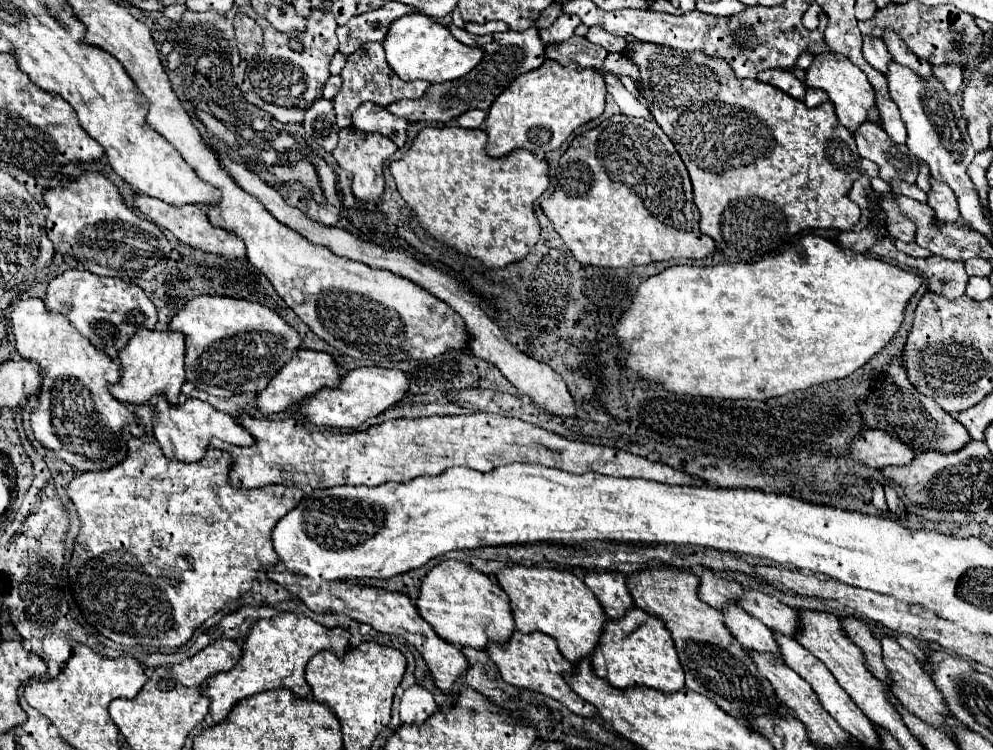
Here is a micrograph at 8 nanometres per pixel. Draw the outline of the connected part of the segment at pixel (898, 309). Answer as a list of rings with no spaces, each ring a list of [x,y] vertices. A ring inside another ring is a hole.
[[[804,235],[796,245],[784,251],[784,255],[774,255],[758,263],[732,263],[732,265],[712,265],[712,267],[674,265],[664,269],[664,273],[658,273],[640,285],[632,307],[616,323],[616,337],[620,341],[620,353],[626,363],[626,371],[640,373],[644,379],[650,381],[658,381],[668,391],[680,395],[692,395],[692,397],[714,397],[714,399],[768,399],[790,391],[810,389],[812,385],[844,379],[850,373],[854,373],[858,367],[866,365],[876,353],[880,353],[894,339],[894,335],[898,333],[904,321],[904,309],[910,297],[920,289],[920,285],[922,285],[922,277],[912,271],[904,271],[882,259],[874,259],[842,249],[820,235]]]

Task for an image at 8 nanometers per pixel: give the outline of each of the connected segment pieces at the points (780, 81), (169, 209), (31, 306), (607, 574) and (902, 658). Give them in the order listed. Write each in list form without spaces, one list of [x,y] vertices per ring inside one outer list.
[[[768,69],[764,73],[758,73],[756,79],[762,81],[762,83],[768,83],[768,85],[774,85],[774,87],[782,89],[784,93],[788,93],[794,99],[800,99],[800,101],[804,99],[804,83],[790,71]]]
[[[134,195],[134,207],[138,209],[138,213],[142,213],[146,219],[154,221],[156,225],[160,225],[162,229],[168,229],[178,241],[194,247],[194,249],[200,249],[204,253],[214,253],[226,261],[234,261],[234,259],[242,259],[246,261],[246,245],[244,241],[240,241],[236,235],[232,233],[224,233],[224,229],[216,229],[210,221],[208,221],[208,215],[202,207],[198,205],[182,205],[182,207],[174,207],[174,205],[168,205],[160,199],[152,199],[152,197],[146,197],[146,195]]]
[[[20,299],[12,305],[12,333],[16,335],[16,349],[22,357],[38,361],[42,385],[38,393],[38,405],[30,413],[30,425],[36,441],[62,459],[76,471],[104,471],[124,461],[126,457],[126,439],[122,435],[124,425],[136,423],[136,413],[128,409],[126,403],[120,403],[112,397],[110,385],[120,381],[120,365],[114,363],[104,351],[98,351],[90,341],[60,315],[48,311],[42,299]]]
[[[602,571],[602,573],[586,573],[584,583],[592,589],[596,599],[600,601],[604,613],[610,619],[618,619],[630,609],[632,597],[628,595],[626,577],[616,571]]]
[[[874,633],[874,637],[882,645],[882,659],[884,659],[884,667],[890,673],[890,689],[892,689],[892,693],[896,693],[896,697],[902,701],[902,705],[908,711],[916,713],[916,717],[920,717],[922,721],[928,721],[928,725],[936,725],[936,729],[944,729],[944,717],[950,711],[944,705],[944,699],[940,697],[940,691],[936,691],[936,687],[932,685],[932,679],[928,677],[928,673],[924,673],[924,669],[918,663],[918,659],[912,653],[908,653],[906,649],[902,649],[896,639],[884,637],[884,635],[878,635],[878,633]]]

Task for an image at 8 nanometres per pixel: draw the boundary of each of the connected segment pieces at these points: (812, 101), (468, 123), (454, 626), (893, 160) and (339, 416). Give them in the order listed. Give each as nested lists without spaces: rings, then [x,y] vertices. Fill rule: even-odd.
[[[806,89],[806,99],[804,99],[804,103],[808,105],[808,107],[816,107],[816,105],[820,105],[820,103],[824,103],[828,99],[828,95],[824,93],[824,91],[820,91],[820,89]]]
[[[470,109],[470,111],[466,111],[466,113],[462,113],[462,115],[458,117],[458,123],[460,123],[460,127],[464,127],[464,129],[478,129],[478,127],[482,127],[484,119],[486,119],[486,111]]]
[[[456,559],[442,561],[424,577],[416,599],[416,609],[422,619],[434,627],[440,639],[460,649],[468,645],[474,649],[484,649],[488,641],[506,643],[516,629],[508,595],[500,589],[500,585],[488,575]]]
[[[864,121],[854,133],[854,139],[860,157],[874,161],[880,167],[880,177],[884,181],[892,181],[892,179],[902,179],[910,183],[916,181],[918,175],[916,157],[912,157],[906,145],[894,143],[882,127]]]
[[[360,367],[350,371],[342,377],[338,389],[322,389],[308,401],[300,403],[302,413],[312,425],[318,427],[344,427],[344,429],[358,429],[366,419],[384,413],[386,409],[394,407],[408,391],[410,381],[408,375],[400,369],[386,369],[386,367]]]

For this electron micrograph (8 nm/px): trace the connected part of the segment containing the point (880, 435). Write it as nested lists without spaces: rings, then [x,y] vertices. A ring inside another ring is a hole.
[[[866,429],[854,439],[852,455],[874,469],[884,469],[888,465],[910,465],[918,451],[886,431]]]

